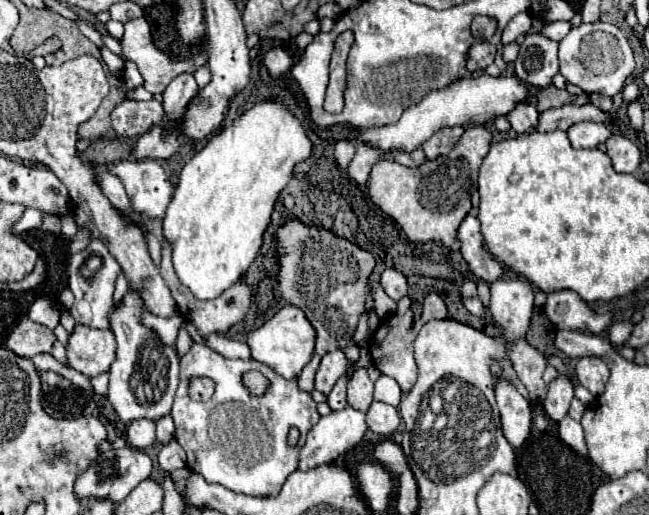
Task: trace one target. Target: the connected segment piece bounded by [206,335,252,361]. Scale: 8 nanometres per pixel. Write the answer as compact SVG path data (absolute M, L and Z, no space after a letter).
M210 335L208 339L208 347L214 349L216 353L224 355L224 357L240 357L244 361L250 361L250 347L242 341L230 341L224 335Z

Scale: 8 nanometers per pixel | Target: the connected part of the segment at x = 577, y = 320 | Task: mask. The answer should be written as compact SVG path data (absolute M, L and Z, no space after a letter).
M570 289L554 291L546 295L546 315L558 329L576 329L600 333L610 325L612 315L594 313L578 293Z

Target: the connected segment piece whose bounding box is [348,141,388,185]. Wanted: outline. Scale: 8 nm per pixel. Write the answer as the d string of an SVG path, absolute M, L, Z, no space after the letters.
M358 141L356 155L348 167L350 179L356 181L358 185L366 185L372 165L382 157L388 157L388 153L382 153L382 149L370 149L370 145L362 145L362 141Z

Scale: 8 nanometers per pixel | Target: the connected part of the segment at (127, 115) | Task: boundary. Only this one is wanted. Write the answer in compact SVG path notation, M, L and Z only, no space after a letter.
M156 99L150 101L122 101L112 111L112 127L122 137L138 137L162 123L164 109Z

